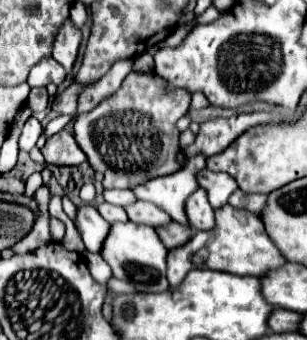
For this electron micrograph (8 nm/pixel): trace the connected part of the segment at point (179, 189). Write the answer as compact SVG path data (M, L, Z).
M198 153L188 161L188 165L172 175L154 177L152 181L146 181L144 185L136 185L132 189L138 199L150 201L158 207L162 207L174 221L180 221L182 225L188 225L186 213L184 213L184 201L190 193L196 191L196 171L206 167L206 157Z

